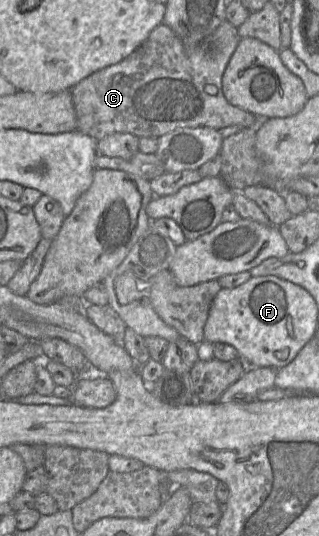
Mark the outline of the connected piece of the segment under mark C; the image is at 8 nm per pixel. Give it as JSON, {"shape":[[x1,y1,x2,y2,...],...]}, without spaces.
{"shape":[[226,20,201,40,182,40,162,22,129,56,94,72,69,90,76,114,75,131,98,141,114,133,160,138,178,128,210,127,219,130,233,125,256,128,258,117,230,104,222,91,223,73,240,39,237,28]]}

